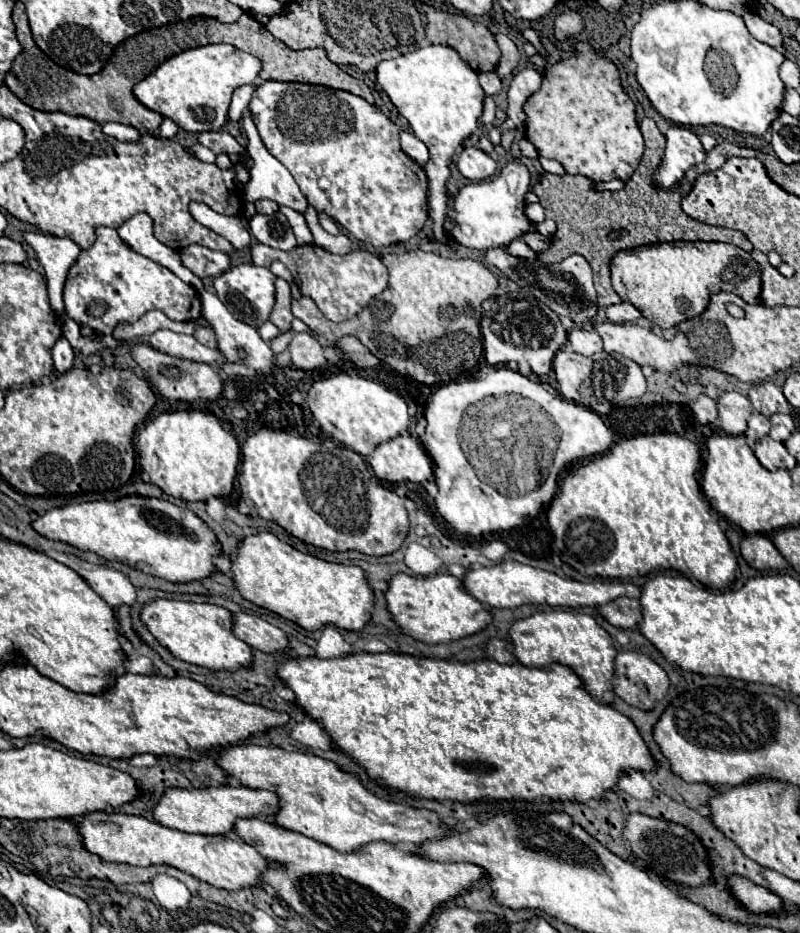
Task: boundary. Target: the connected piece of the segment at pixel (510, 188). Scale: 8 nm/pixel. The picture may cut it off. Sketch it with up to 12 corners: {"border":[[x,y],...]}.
{"border":[[511,161],[459,187],[449,235],[463,247],[509,245],[531,229],[529,169]]}

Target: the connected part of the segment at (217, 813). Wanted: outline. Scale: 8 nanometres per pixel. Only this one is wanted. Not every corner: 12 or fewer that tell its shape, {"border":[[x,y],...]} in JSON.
{"border":[[169,787],[153,821],[227,835],[239,817],[275,815],[277,795],[247,787]]}

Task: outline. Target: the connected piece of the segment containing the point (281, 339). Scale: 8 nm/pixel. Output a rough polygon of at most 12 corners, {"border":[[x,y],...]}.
{"border":[[283,331],[271,341],[277,355],[289,347],[295,331]]}

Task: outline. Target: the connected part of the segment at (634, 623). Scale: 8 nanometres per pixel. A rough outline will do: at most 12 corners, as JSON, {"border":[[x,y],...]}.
{"border":[[621,597],[599,613],[615,627],[637,629],[639,599]]}

